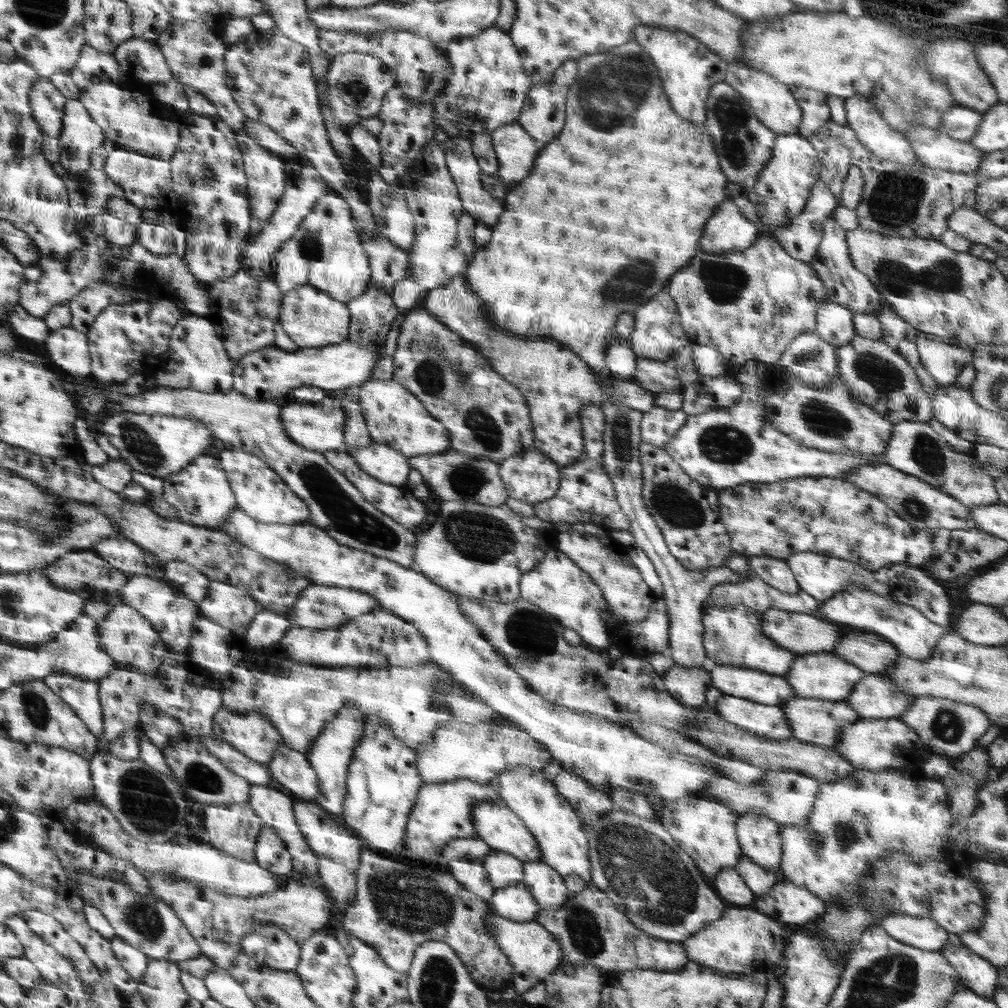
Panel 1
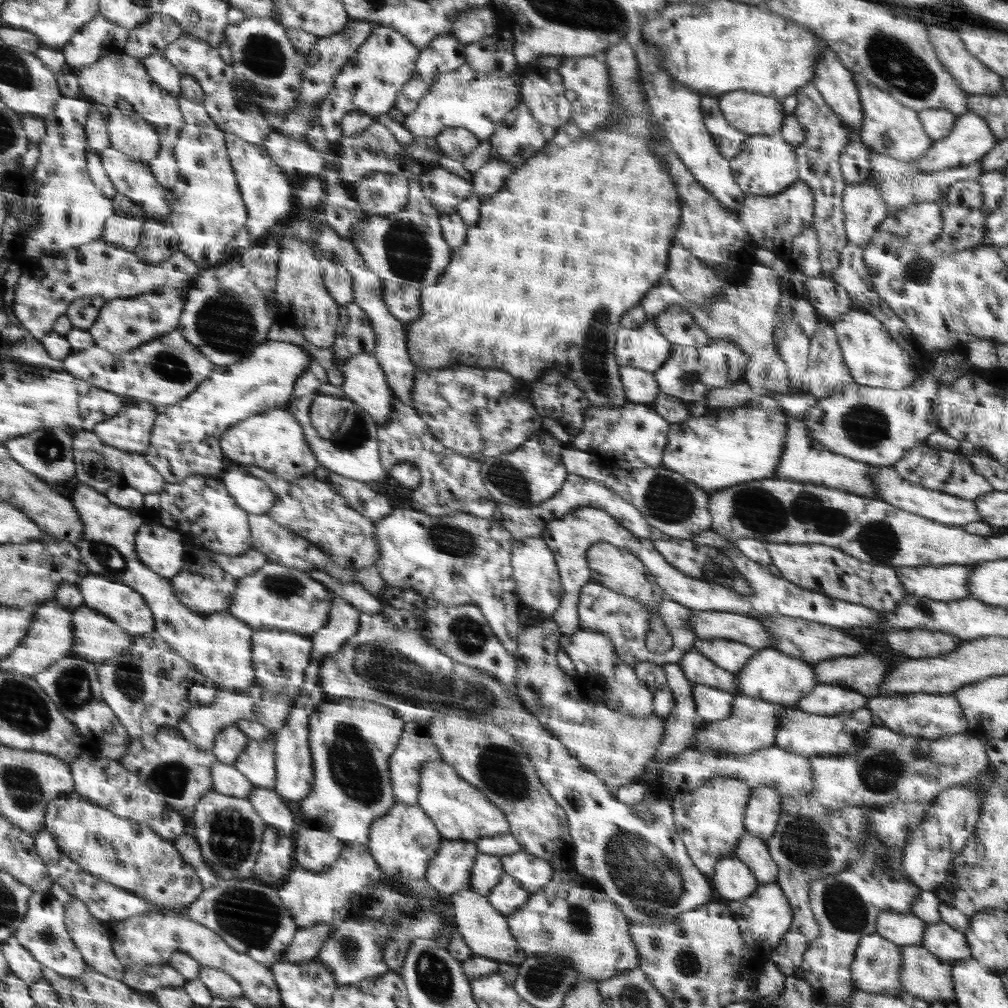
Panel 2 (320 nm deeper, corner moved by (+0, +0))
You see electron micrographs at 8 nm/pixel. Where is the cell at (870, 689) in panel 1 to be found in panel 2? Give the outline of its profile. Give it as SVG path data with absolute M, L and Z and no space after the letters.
M817 684L796 703L796 708L818 715L834 715L840 712L866 707L869 698L851 689L837 685Z

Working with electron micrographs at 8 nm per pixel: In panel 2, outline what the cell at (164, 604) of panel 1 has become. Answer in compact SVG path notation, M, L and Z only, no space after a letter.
M90 574L77 582L77 587L82 591L84 605L88 608L106 614L108 618L114 619L116 623L128 630L128 634L146 634L155 630L155 619L151 607L147 605L146 599L134 587L123 582L116 582L99 574Z

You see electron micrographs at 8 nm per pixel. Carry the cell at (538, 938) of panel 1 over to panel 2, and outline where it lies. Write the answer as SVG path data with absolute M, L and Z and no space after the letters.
M462 889L460 892L448 896L454 911L455 926L462 935L464 943L471 947L474 955L486 957L496 961L504 961L516 965L517 968L525 958L519 950L519 945L510 931L508 931L507 917L491 905L491 901L484 895L470 889Z

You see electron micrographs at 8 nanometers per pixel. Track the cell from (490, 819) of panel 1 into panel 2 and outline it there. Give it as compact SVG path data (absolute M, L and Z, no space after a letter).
M428 761L422 766L419 778L418 806L430 816L444 839L475 841L492 835L510 833L504 813L467 780L464 780L452 764L444 761Z

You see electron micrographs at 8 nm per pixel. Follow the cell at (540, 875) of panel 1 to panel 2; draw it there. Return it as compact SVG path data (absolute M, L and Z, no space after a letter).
M523 848L514 854L501 856L501 861L505 874L513 876L531 893L542 890L554 873L547 860L538 858Z

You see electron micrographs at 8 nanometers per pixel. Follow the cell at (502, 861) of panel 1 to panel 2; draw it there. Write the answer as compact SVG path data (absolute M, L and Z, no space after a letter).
M482 853L475 858L475 866L471 871L471 889L485 897L491 893L500 877L505 874L501 857Z

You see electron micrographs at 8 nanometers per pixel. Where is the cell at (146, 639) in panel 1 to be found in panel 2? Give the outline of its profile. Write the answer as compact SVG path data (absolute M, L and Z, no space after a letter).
M79 606L71 611L72 626L75 629L73 656L81 659L102 662L112 656L118 656L132 644L132 636L124 632L124 628L106 614Z

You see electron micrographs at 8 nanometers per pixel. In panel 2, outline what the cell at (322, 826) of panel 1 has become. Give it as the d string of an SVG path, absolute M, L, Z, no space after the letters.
M256 786L248 796L248 800L259 813L259 817L268 822L270 827L283 831L289 837L296 835L298 830L294 824L296 816L292 814L286 801L282 800L274 790Z

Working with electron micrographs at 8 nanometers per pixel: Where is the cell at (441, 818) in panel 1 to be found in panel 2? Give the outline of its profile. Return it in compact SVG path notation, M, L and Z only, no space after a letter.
M396 803L396 810L388 818L372 821L372 842L366 844L380 868L392 877L422 880L427 876L427 868L432 858L439 852L444 840L438 827L422 807Z

